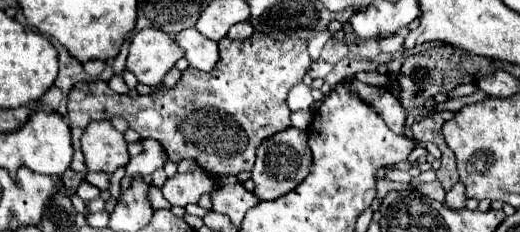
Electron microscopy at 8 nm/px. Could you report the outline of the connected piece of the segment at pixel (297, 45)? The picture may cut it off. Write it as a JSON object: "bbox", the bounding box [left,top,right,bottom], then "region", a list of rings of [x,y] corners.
{"bbox":[67,32,309,176],"region":[[[255,32],[247,40],[229,40],[223,38],[219,42],[219,62],[211,72],[199,72],[195,68],[187,68],[183,72],[181,82],[175,88],[159,88],[153,94],[135,98],[121,96],[113,92],[107,82],[93,80],[93,82],[77,82],[71,92],[67,94],[67,116],[71,128],[85,130],[93,120],[105,120],[113,116],[123,116],[139,132],[141,138],[155,138],[165,148],[169,160],[179,162],[183,158],[195,160],[207,174],[211,176],[237,176],[239,172],[251,170],[255,164],[255,154],[259,142],[269,138],[281,130],[291,126],[291,110],[287,106],[287,92],[303,82],[303,76],[309,70],[309,52],[305,40],[285,40],[275,42],[265,34]]]}

